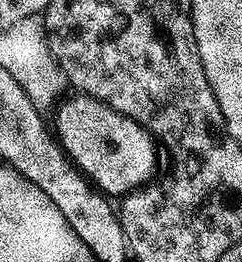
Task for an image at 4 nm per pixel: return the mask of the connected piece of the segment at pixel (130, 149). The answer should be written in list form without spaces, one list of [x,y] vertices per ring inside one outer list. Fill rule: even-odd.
[[[75,93],[72,96],[72,99],[67,100],[63,105],[59,117],[59,131],[57,127],[57,138],[71,162],[108,197],[122,197],[128,191],[134,191],[152,182],[156,178],[155,166],[159,163],[159,155],[155,152],[155,147],[157,148],[155,136],[137,121],[125,117],[119,111],[114,111],[99,99],[93,99],[90,95],[82,93]]]

